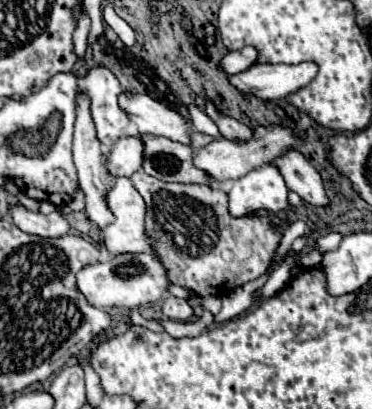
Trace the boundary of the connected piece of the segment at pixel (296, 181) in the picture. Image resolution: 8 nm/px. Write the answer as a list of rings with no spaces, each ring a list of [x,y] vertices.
[[[292,149],[292,153],[284,153],[284,157],[276,157],[272,165],[280,169],[288,189],[298,193],[306,203],[316,207],[328,203],[318,171],[304,159],[300,151]]]

